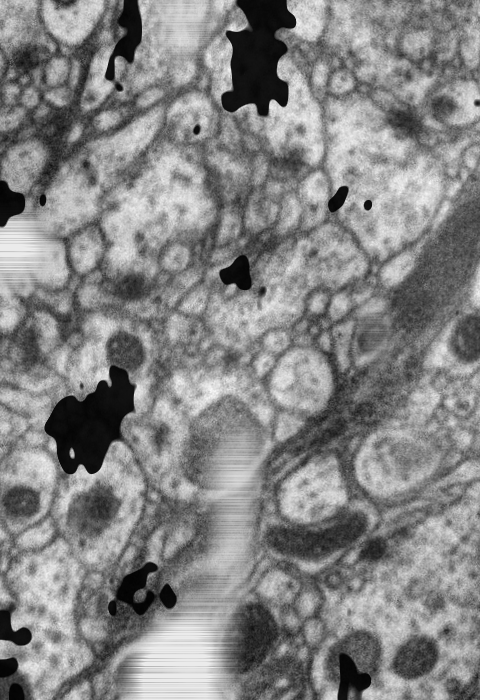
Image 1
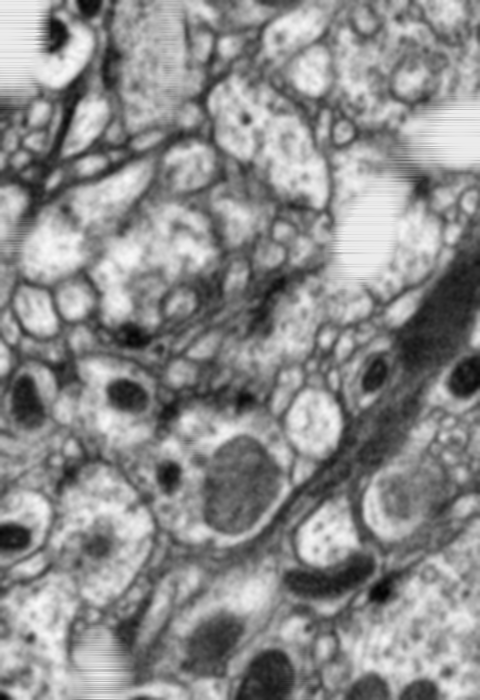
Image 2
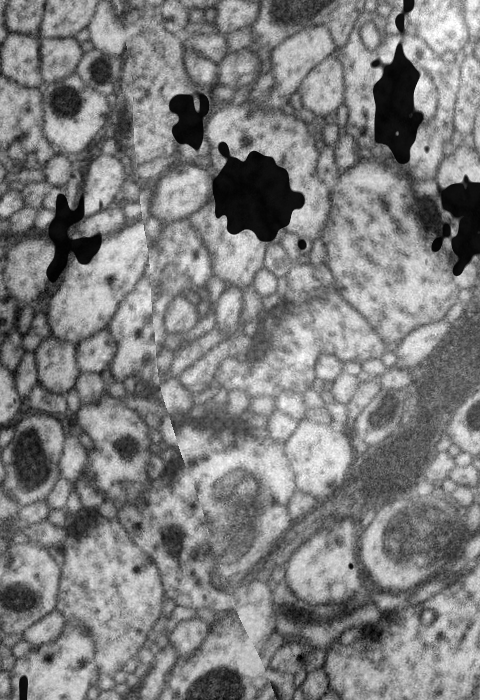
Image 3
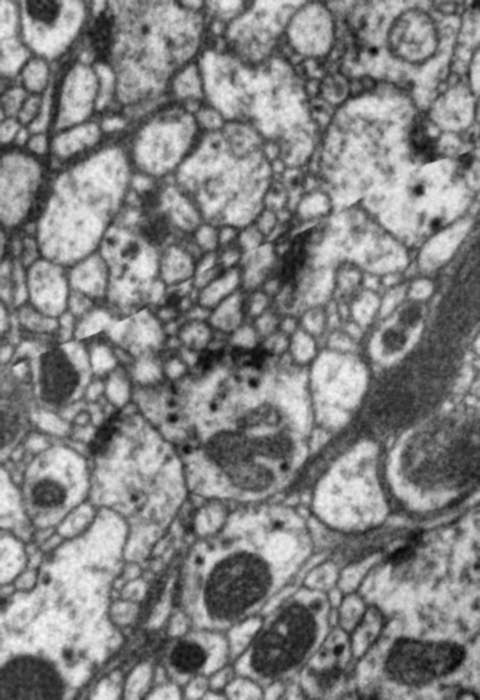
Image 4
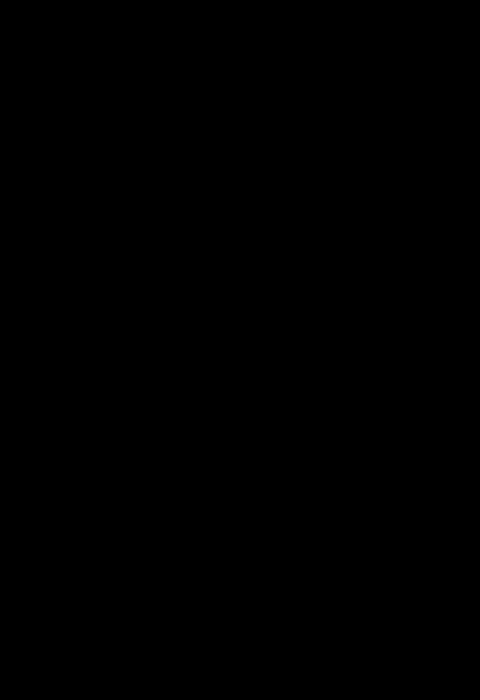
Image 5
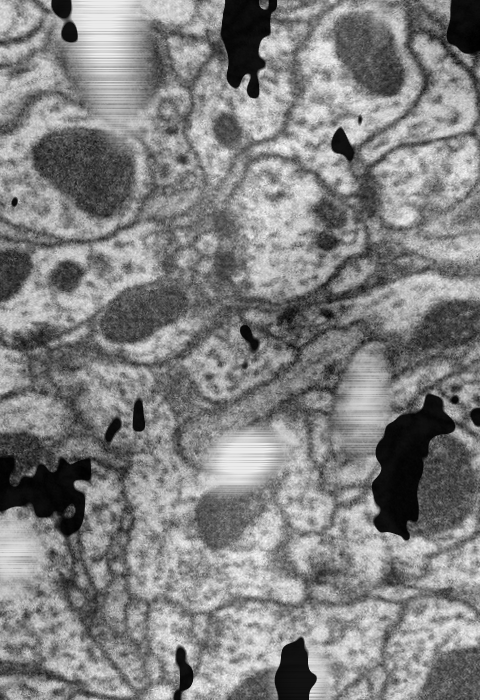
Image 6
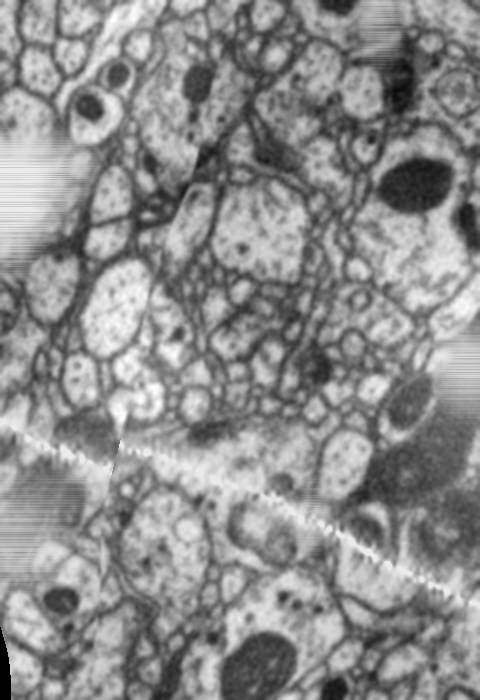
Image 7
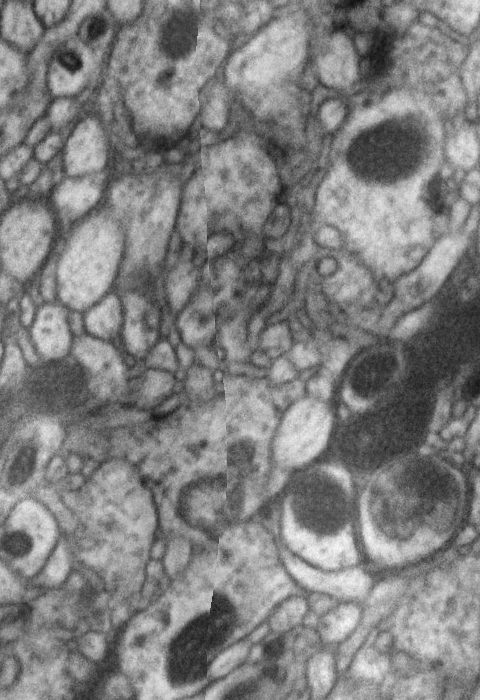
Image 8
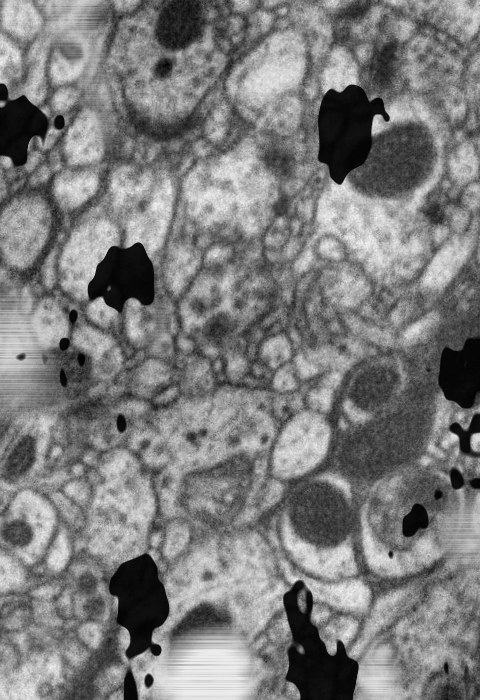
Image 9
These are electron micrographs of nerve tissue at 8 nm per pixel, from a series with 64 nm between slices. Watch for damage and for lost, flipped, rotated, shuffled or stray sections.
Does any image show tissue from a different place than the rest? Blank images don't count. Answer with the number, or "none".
6

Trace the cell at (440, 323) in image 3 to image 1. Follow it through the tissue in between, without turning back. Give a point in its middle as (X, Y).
(393, 273)

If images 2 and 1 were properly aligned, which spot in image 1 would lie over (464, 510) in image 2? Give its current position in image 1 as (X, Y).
(468, 475)

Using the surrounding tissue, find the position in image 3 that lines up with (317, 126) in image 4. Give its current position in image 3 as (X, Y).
(324, 191)

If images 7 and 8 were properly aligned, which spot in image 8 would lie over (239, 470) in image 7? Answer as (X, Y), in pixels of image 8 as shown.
(202, 450)

